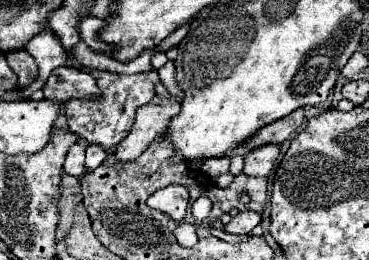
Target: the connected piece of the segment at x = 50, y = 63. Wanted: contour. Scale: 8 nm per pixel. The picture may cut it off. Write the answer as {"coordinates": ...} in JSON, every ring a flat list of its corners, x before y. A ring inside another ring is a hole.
{"coordinates":[[49,27,37,33,29,43,25,43,23,49,31,57,35,57,39,65,39,79,47,79,55,67,73,67,73,63,69,63,69,57,65,57,67,51,59,43,59,39,55,39]]}

